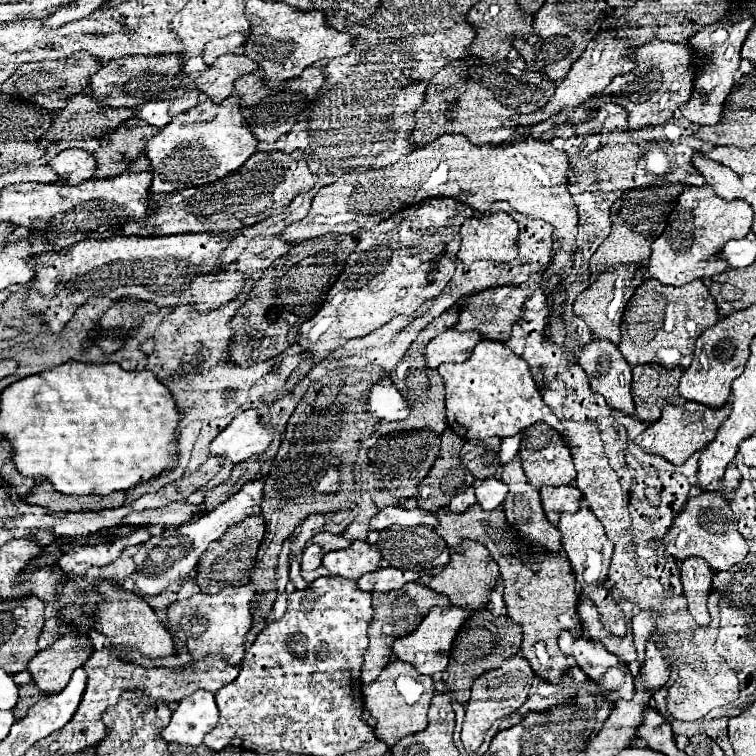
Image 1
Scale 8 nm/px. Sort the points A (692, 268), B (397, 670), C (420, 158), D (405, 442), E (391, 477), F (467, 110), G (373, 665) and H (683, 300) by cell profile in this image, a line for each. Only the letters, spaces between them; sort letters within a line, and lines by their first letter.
A
B
C
D E
F
G
H

